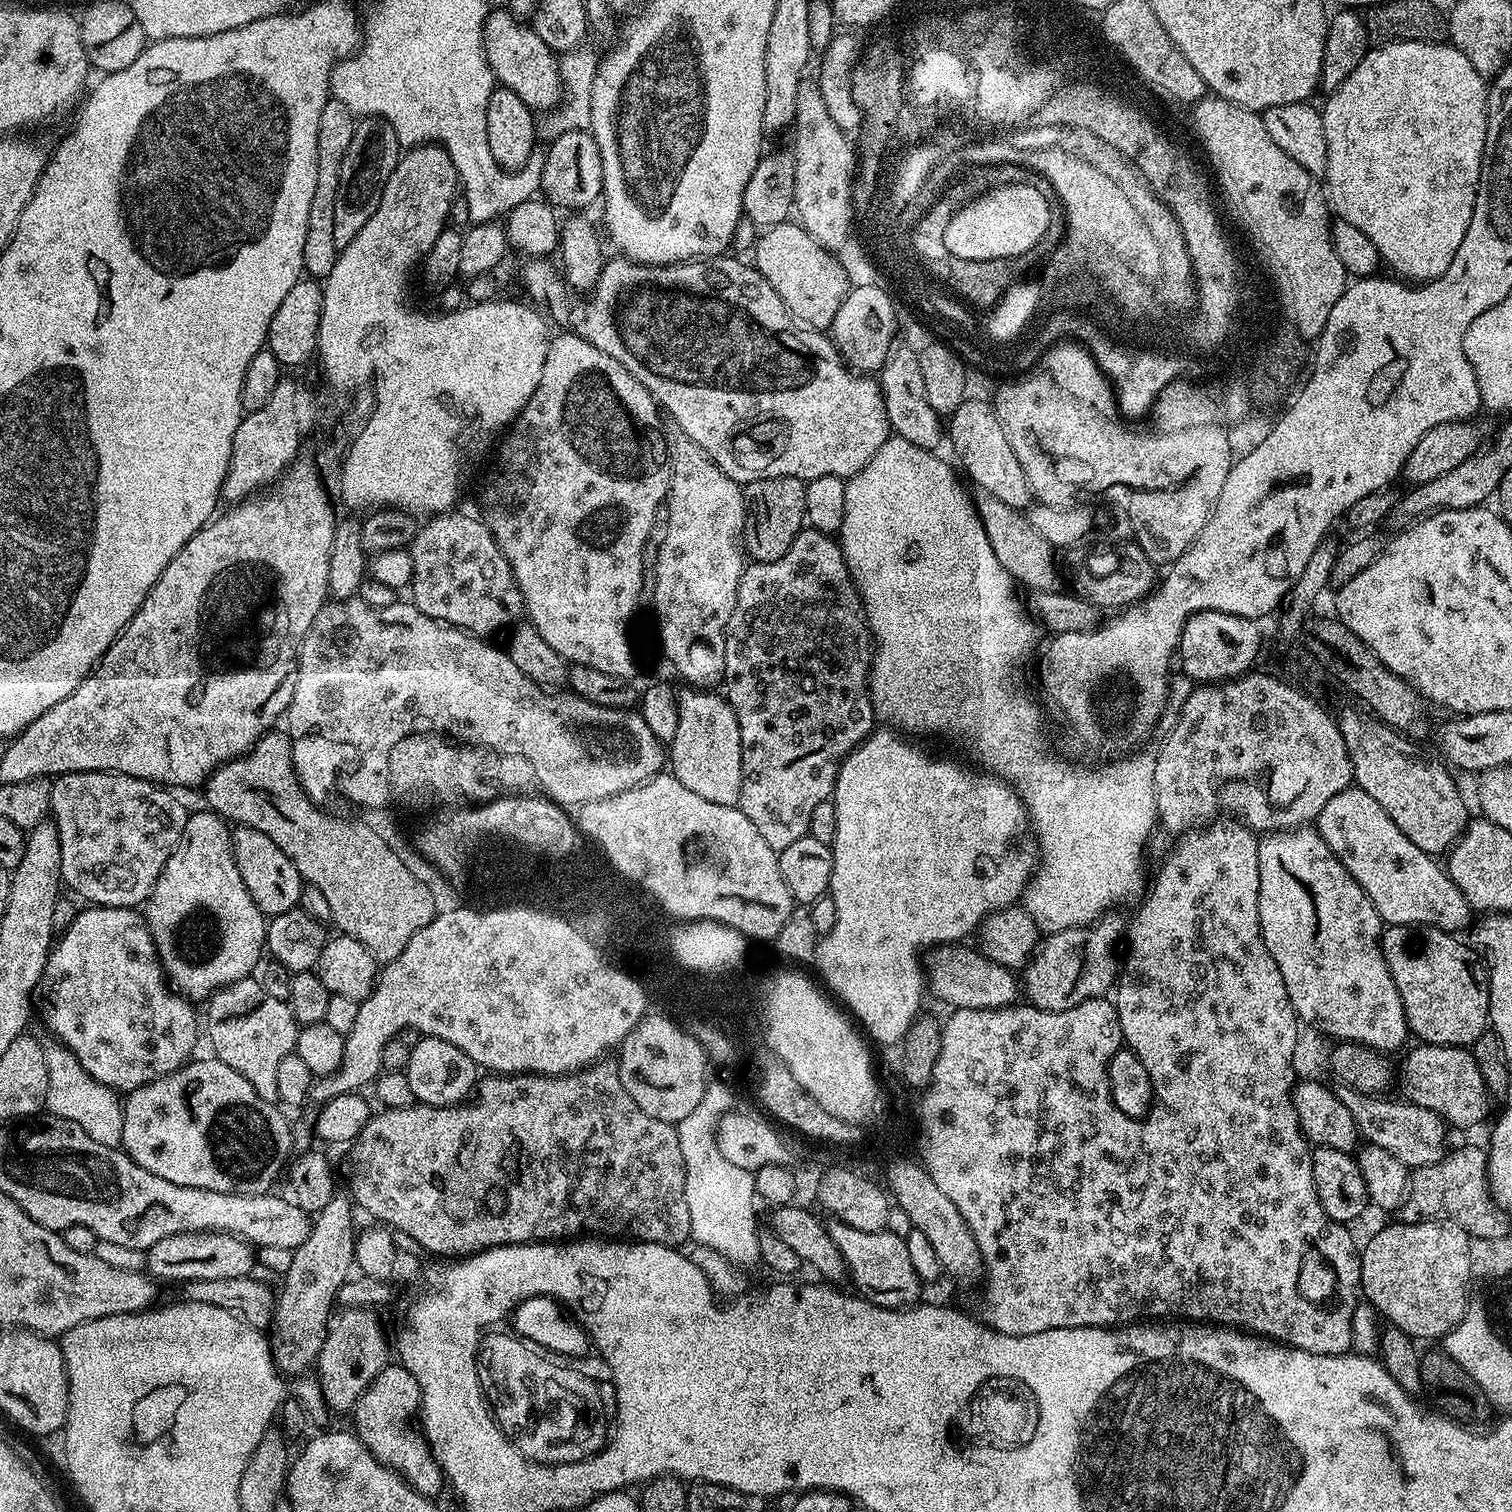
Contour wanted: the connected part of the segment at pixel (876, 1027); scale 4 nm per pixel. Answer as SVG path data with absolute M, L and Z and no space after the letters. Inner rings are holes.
M877 727L872 735L844 757L836 772L836 784L832 788L830 797L836 825L830 845L832 873L828 887L828 892L834 902L836 921L829 932L819 937L814 957L814 965L816 964L817 970L820 971L821 978L844 999L843 1007L857 1021L860 1019L864 1023L863 1031L869 1037L872 1035L880 1044L899 1045L908 1033L908 1027L913 1024L917 1016L921 1015L920 1003L924 1000L924 992L926 996L926 972L922 967L922 960L919 960L920 951L923 948L931 950L941 944L967 941L964 939L971 932L973 935L989 914L997 912L999 908L1013 907L1023 897L1024 888L1038 867L1038 845L1030 827L1028 811L1011 784L991 774L976 776L974 769L963 768L956 760L939 760L938 757L923 752L918 745L911 744L908 740L911 739L905 738L891 727Z

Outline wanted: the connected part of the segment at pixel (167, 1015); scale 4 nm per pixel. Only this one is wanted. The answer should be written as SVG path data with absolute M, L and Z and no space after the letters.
M88 906L85 909L85 912L84 909L77 911L69 928L59 933L58 939L53 943L40 983L36 985L34 1008L38 1013L38 1020L40 1016L41 1022L56 1035L53 1037L60 1044L72 1052L86 1074L92 1075L98 1083L115 1089L117 1093L127 1094L133 1092L135 1088L142 1087L143 1084L149 1084L164 1076L169 1076L193 1059L194 1053L192 1051L196 1048L196 1012L192 1008L195 1007L193 1001L181 996L179 992L170 987L164 974L164 967L160 964L160 955L156 952L148 925L139 911L131 908L105 908L103 906Z

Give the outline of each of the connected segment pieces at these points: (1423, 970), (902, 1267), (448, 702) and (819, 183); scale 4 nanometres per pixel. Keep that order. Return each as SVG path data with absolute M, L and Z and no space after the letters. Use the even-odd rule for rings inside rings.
M1415 924L1387 925L1380 937L1380 948L1394 978L1394 986L1398 986L1411 1035L1420 1036L1416 1038L1425 1044L1471 1046L1483 1032L1489 1031L1488 972L1480 969L1475 954L1460 939L1459 935L1444 932L1441 928Z
M835 1218L829 1219L826 1227L829 1238L842 1254L847 1279L856 1283L855 1291L864 1299L883 1308L903 1308L921 1299L922 1282L918 1274L914 1274L914 1265L910 1263L904 1237L887 1230L854 1230L854 1226L846 1226Z
M353 598L343 602L328 602L314 618L306 638L300 644L300 661L298 662L298 682L294 686L294 698L286 713L286 731L291 739L296 736L320 736L320 760L332 764L340 772L339 795L345 801L356 796L353 805L361 809L391 809L392 804L409 804L412 808L441 809L445 806L484 805L501 796L542 796L563 806L579 806L622 794L639 784L645 784L653 776L661 775L666 764L666 748L656 737L654 730L646 724L639 711L626 708L598 706L586 698L568 690L549 690L535 684L514 662L510 662L503 647L495 648L487 639L473 636L463 628L454 628L451 624L441 624L432 620L411 602L397 602L394 606L375 608L366 601Z
M809 70L802 74L798 82L798 98L796 99L796 115L794 117L794 129L796 137L792 140L790 151L794 158L794 212L798 217L798 223L817 240L822 247L829 252L839 253L839 248L848 240L848 231L854 228L852 206L852 181L856 174L857 149L850 141L849 133L843 132L830 118L830 110L826 110L826 98L822 98L820 81L815 71Z

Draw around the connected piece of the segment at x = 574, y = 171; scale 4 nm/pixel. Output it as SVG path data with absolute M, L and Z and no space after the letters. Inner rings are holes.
M591 131L567 132L547 145L548 158L542 172L542 196L557 209L584 210L587 204L601 199L604 191L602 178L602 154L598 142L594 142Z

